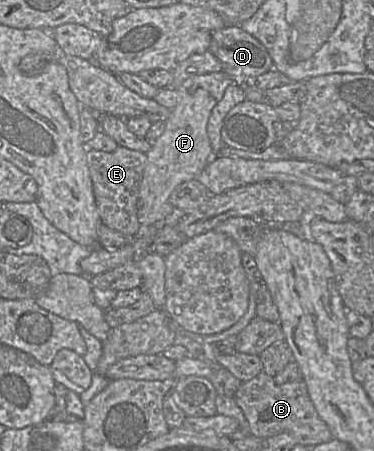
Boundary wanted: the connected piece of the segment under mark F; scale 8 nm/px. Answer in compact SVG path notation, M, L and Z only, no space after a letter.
M223 70L188 78L177 90L178 103L170 110L165 129L146 153L137 202L137 217L141 226L169 221L177 214L169 202L172 191L180 184L198 179L213 157L207 134L207 124L215 105L222 99L232 78Z

